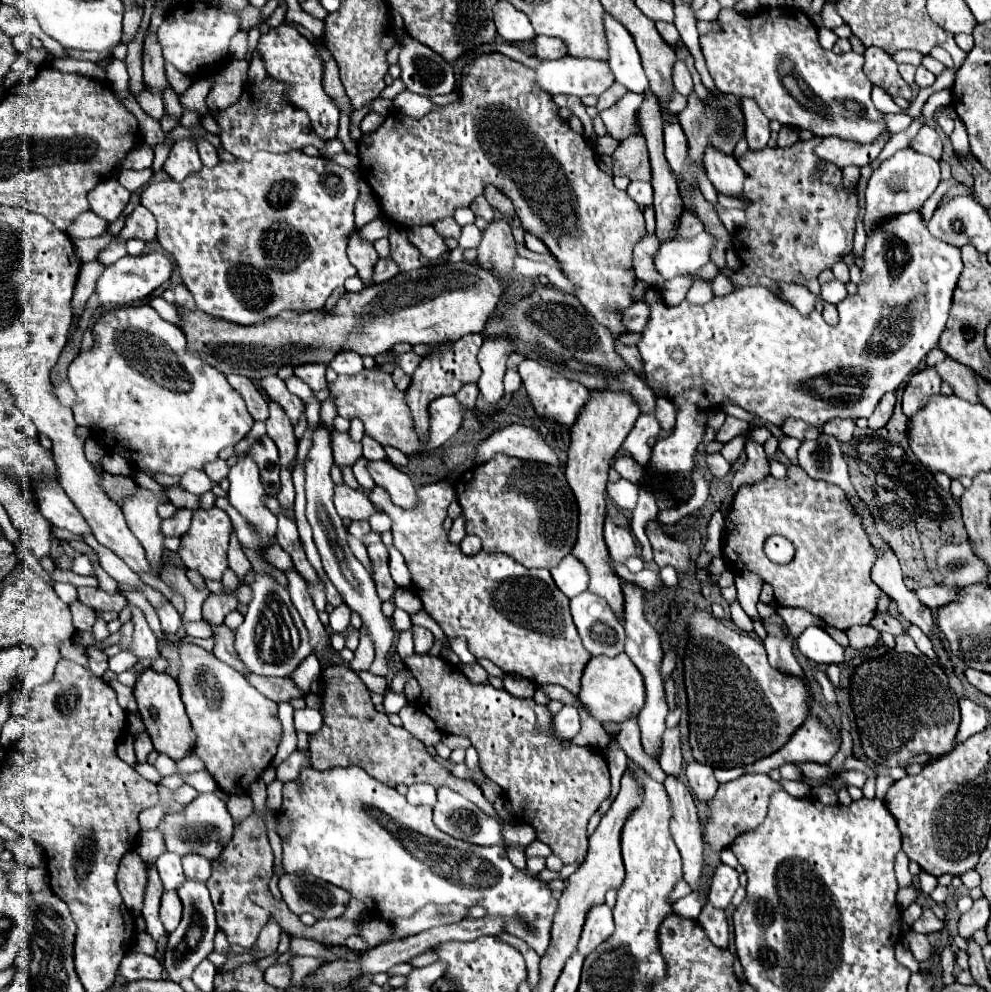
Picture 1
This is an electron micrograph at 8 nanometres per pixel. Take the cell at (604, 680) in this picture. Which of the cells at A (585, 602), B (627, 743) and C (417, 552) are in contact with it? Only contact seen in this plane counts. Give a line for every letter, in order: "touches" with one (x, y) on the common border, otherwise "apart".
A: touches (607, 656)
B: touches (627, 719)
C: touches (582, 675)

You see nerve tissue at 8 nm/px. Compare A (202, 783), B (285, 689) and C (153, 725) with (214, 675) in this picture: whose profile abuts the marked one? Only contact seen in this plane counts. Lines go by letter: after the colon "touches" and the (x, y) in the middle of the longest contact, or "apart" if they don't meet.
A: touches (212, 777)
B: touches (258, 690)
C: touches (187, 715)

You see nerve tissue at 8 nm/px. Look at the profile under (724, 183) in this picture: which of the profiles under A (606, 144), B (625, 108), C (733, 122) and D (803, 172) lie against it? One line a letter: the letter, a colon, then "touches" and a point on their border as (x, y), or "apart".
A: apart
B: apart
C: touches (716, 148)
D: touches (744, 177)

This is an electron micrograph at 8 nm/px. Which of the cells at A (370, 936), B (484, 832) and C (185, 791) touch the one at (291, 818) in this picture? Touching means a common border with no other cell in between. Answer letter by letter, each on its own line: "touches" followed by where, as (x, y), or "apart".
A: touches (380, 918)
B: touches (459, 838)
C: apart

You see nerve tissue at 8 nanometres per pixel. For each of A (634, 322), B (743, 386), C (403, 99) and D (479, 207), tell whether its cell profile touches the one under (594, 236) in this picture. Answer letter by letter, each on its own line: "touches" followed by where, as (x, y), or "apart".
A: touches (621, 317)
B: touches (631, 290)
C: touches (412, 116)
D: touches (474, 199)

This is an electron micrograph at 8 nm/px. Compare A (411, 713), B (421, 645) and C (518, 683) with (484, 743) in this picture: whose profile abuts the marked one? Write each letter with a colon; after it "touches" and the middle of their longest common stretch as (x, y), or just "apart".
A: touches (428, 716)
B: touches (421, 654)
C: touches (516, 695)

